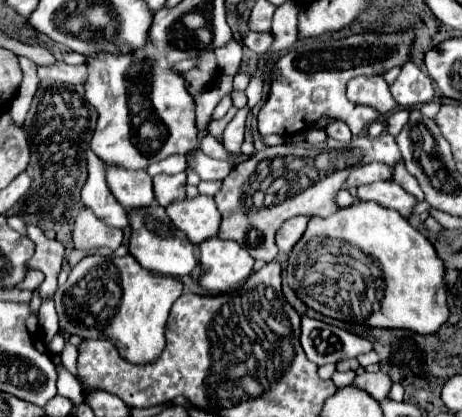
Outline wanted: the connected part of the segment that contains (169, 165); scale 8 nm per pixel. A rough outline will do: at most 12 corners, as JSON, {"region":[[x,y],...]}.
{"region":[[171,155],[147,167],[155,177],[159,173],[181,173],[187,167],[185,155]]}

